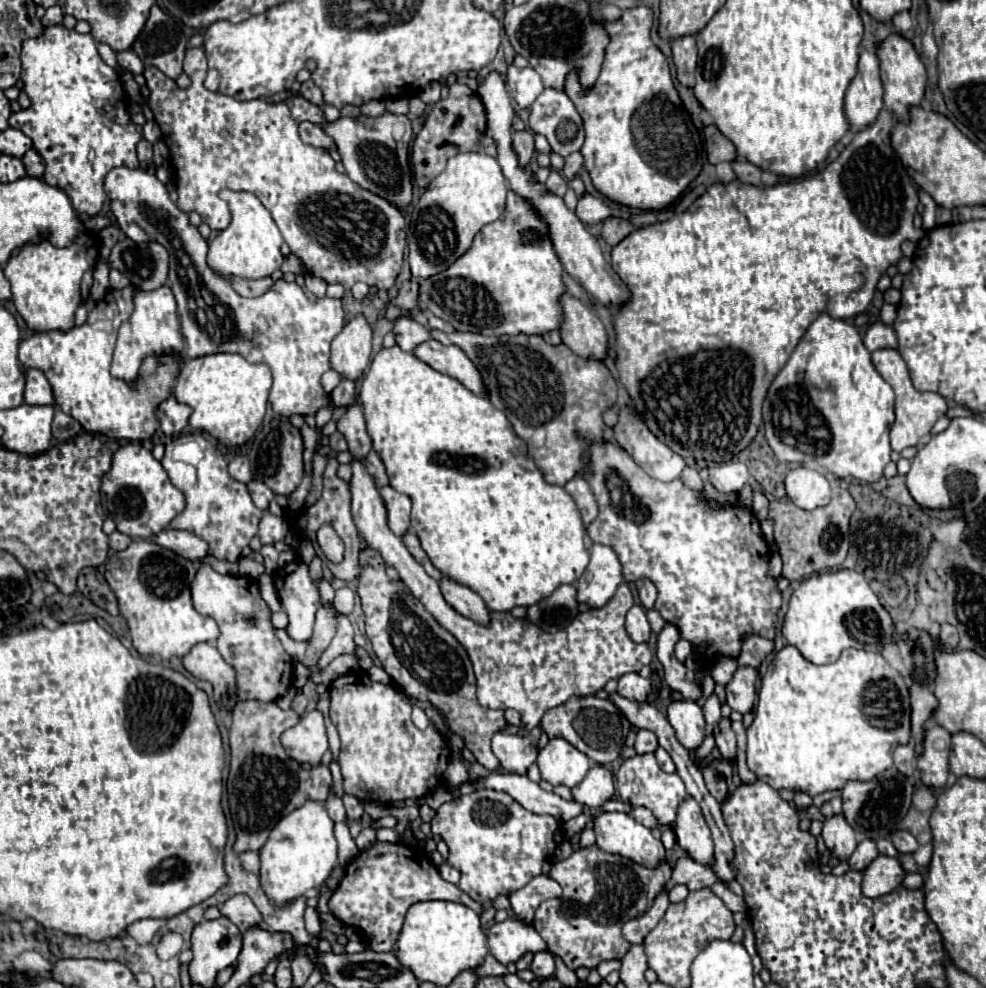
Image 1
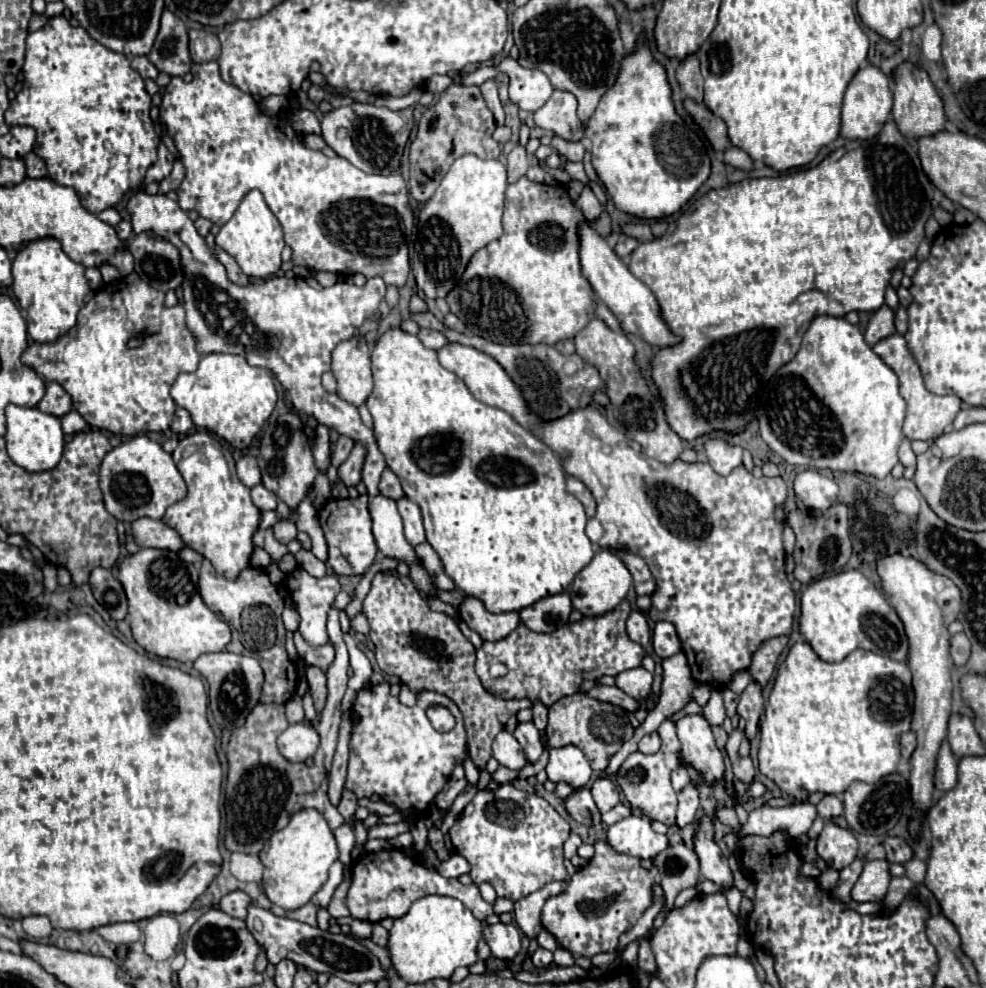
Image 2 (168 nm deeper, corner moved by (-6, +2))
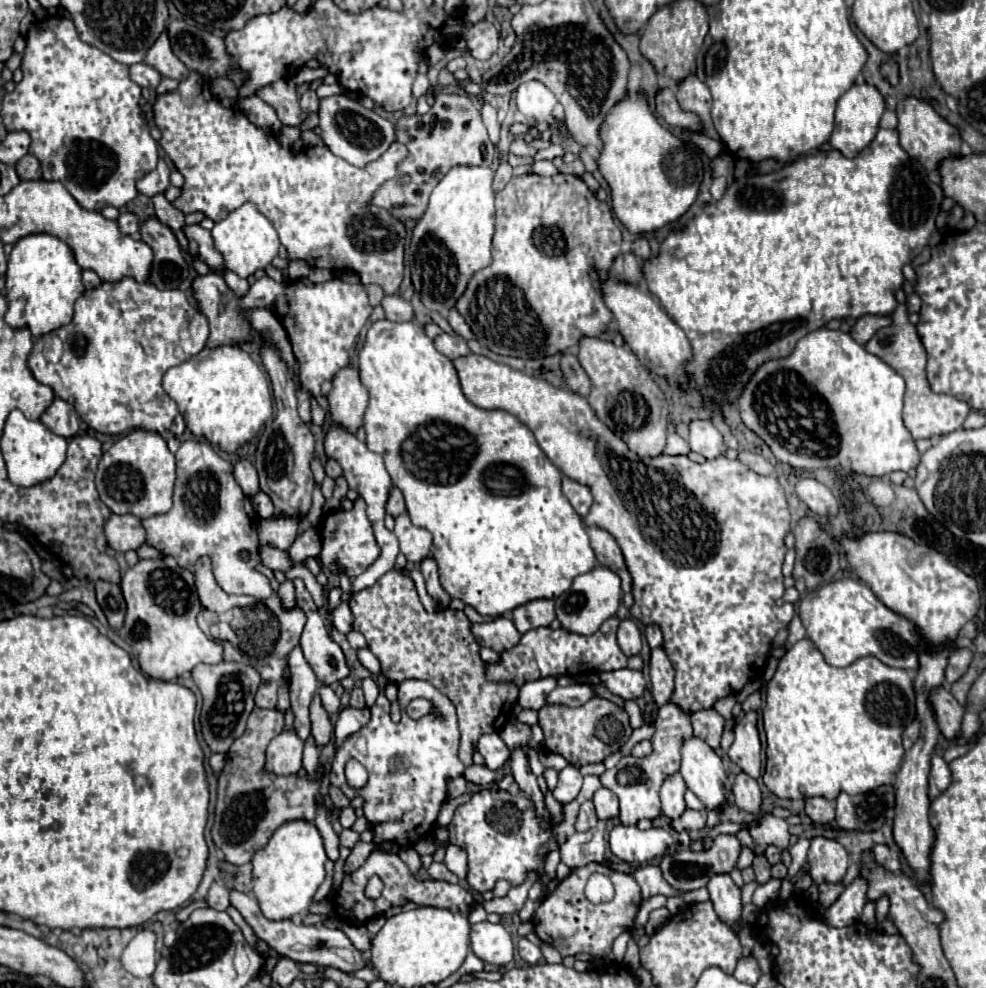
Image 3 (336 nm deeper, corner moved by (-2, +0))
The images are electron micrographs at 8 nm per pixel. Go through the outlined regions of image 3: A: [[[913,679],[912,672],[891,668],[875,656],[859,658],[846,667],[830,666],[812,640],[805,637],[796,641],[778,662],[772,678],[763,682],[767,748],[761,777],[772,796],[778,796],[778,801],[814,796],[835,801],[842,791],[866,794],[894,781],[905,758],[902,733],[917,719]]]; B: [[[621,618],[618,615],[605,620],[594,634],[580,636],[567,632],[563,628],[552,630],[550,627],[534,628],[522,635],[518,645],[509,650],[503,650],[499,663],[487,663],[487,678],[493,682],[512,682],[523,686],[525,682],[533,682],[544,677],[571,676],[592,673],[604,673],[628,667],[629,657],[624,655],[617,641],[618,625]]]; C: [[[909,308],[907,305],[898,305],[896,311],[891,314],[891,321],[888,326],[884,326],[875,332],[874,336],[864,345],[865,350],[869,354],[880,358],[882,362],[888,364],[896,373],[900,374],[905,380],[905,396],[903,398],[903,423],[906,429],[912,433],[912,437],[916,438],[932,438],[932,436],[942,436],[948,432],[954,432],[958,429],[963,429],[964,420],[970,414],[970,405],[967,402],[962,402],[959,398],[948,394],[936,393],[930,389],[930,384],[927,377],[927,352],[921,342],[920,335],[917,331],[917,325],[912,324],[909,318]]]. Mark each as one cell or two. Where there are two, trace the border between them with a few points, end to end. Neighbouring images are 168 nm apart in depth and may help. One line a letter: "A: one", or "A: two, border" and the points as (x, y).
A: one
B: one
C: one

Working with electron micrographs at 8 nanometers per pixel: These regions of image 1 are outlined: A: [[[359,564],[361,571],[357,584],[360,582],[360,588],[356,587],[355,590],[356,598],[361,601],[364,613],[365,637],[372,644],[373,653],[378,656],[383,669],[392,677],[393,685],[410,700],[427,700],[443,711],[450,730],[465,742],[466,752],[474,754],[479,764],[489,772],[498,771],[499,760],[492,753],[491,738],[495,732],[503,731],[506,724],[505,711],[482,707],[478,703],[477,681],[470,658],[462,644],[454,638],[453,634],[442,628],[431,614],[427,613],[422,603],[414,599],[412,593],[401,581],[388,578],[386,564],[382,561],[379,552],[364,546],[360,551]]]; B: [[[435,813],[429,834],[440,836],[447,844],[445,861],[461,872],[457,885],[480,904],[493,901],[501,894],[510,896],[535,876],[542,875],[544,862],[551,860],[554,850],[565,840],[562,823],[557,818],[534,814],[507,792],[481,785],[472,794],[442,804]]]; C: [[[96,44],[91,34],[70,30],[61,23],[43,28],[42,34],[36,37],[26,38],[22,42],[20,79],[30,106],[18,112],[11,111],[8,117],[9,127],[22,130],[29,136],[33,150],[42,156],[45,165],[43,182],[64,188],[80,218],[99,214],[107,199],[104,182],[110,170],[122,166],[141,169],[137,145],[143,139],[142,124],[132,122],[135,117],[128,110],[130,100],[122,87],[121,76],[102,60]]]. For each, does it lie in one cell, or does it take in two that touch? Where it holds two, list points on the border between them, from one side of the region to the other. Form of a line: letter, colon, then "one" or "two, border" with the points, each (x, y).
A: one
B: one
C: one

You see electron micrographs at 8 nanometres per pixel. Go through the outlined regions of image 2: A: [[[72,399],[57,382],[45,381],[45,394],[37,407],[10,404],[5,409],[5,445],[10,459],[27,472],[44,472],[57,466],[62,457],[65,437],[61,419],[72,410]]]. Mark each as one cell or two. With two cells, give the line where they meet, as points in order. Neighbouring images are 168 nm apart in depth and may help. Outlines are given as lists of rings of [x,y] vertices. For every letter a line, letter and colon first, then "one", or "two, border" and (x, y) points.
A: two, border (36, 407), (49, 413), (61, 418)

